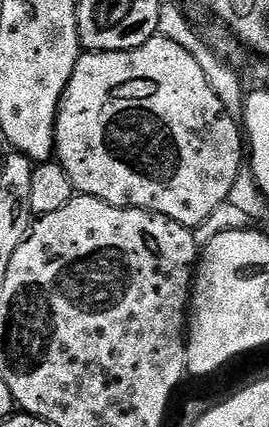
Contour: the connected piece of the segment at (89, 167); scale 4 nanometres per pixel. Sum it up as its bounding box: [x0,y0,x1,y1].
[55,36,243,227]

